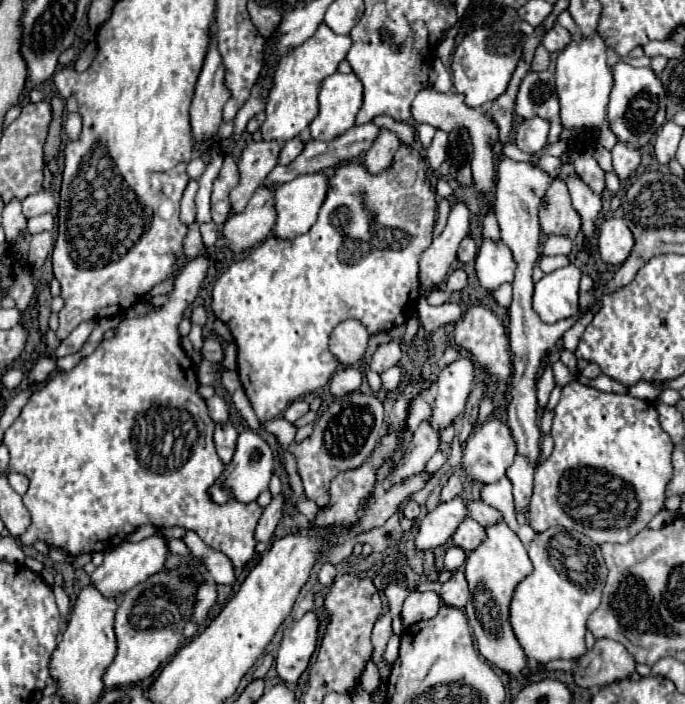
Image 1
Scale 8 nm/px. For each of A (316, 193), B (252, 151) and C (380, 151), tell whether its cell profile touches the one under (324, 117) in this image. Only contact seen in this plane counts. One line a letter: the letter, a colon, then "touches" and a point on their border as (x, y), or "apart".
A: apart
B: apart
C: apart

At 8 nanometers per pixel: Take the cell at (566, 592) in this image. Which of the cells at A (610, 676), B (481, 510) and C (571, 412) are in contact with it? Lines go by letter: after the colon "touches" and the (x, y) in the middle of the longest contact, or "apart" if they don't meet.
A: touches (580, 654)
B: apart
C: touches (551, 527)

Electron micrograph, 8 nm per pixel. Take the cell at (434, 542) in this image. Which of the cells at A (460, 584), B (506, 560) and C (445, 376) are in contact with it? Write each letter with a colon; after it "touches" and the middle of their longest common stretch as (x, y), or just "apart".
A: apart
B: apart
C: apart

